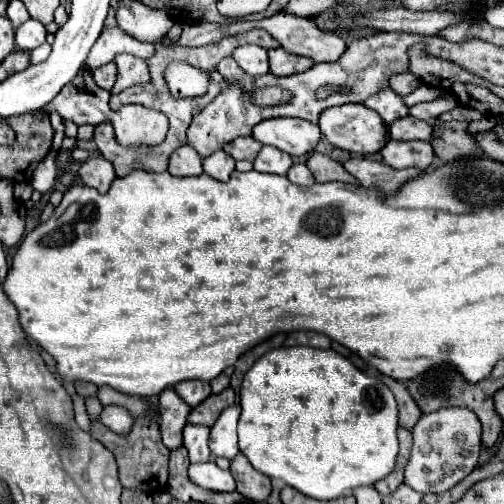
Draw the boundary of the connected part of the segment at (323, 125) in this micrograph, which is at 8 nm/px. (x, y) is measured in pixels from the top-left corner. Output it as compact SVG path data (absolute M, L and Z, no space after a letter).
M343 104L343 106L335 106L335 108L325 110L323 116L319 118L319 128L333 146L343 148L343 150L353 152L353 154L379 152L389 140L387 128L385 128L383 120L379 118L379 114L365 108L363 104Z

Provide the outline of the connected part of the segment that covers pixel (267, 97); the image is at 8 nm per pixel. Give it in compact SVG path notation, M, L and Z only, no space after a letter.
M266 87L255 91L251 100L255 106L279 106L291 100L291 92L280 87Z

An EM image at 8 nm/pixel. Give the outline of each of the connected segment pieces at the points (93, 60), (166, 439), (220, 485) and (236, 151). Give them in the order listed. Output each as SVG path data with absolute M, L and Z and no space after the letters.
M105 26L99 40L91 48L91 52L85 60L85 66L91 68L91 70L99 68L99 66L105 66L105 64L113 62L115 56L121 54L121 52L127 52L127 54L133 54L133 56L139 56L139 58L147 60L155 54L155 46L149 44L149 42L135 40L133 36L125 34L121 28Z
M165 388L159 394L159 416L161 416L161 436L163 444L169 450L181 446L181 430L187 424L187 414L191 412L189 404L173 388Z
M207 460L203 464L189 466L189 480L197 486L213 492L233 492L235 480L229 470L221 470L215 460Z
M247 136L247 138L235 138L235 140L231 140L231 144L227 144L223 150L229 156L233 156L235 160L249 160L249 162L253 162L257 158L261 146L263 146L261 142L257 142L255 138Z

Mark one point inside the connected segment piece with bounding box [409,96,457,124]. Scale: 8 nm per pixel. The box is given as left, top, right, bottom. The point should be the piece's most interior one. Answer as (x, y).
(429, 111)

